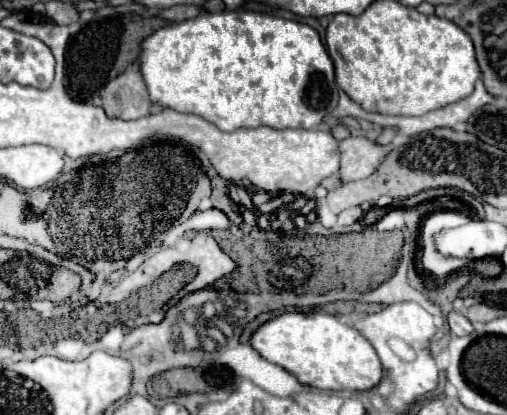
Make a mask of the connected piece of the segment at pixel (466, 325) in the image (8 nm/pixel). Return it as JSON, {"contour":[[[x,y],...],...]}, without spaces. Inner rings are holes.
{"contour":[[[459,312],[447,314],[447,326],[449,326],[449,332],[453,336],[467,336],[469,332],[473,332],[473,324]]]}

